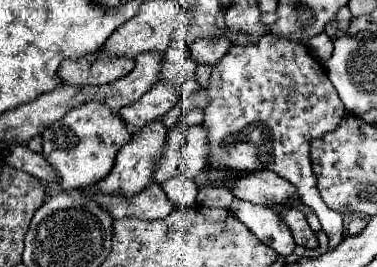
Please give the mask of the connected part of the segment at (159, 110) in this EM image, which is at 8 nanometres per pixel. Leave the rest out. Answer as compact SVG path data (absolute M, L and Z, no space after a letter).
M158 81L150 87L138 101L122 107L120 117L134 129L152 123L154 119L166 115L180 99L180 89L168 81Z

